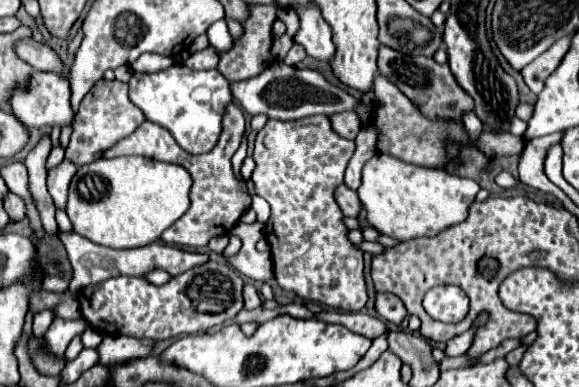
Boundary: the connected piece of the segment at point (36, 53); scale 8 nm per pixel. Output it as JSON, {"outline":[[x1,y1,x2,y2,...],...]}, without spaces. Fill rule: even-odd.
{"outline":[[34,38,20,40,20,44,16,46,16,52,34,70,42,70,42,72,62,72,64,70,64,62,60,60,60,56,50,46,46,46,44,42,36,42]]}

